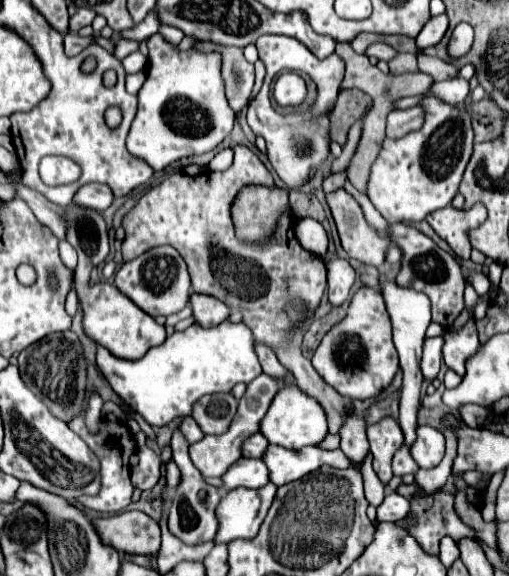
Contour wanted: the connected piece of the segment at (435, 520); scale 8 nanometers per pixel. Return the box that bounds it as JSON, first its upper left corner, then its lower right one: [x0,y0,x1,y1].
[395,483,475,555]

